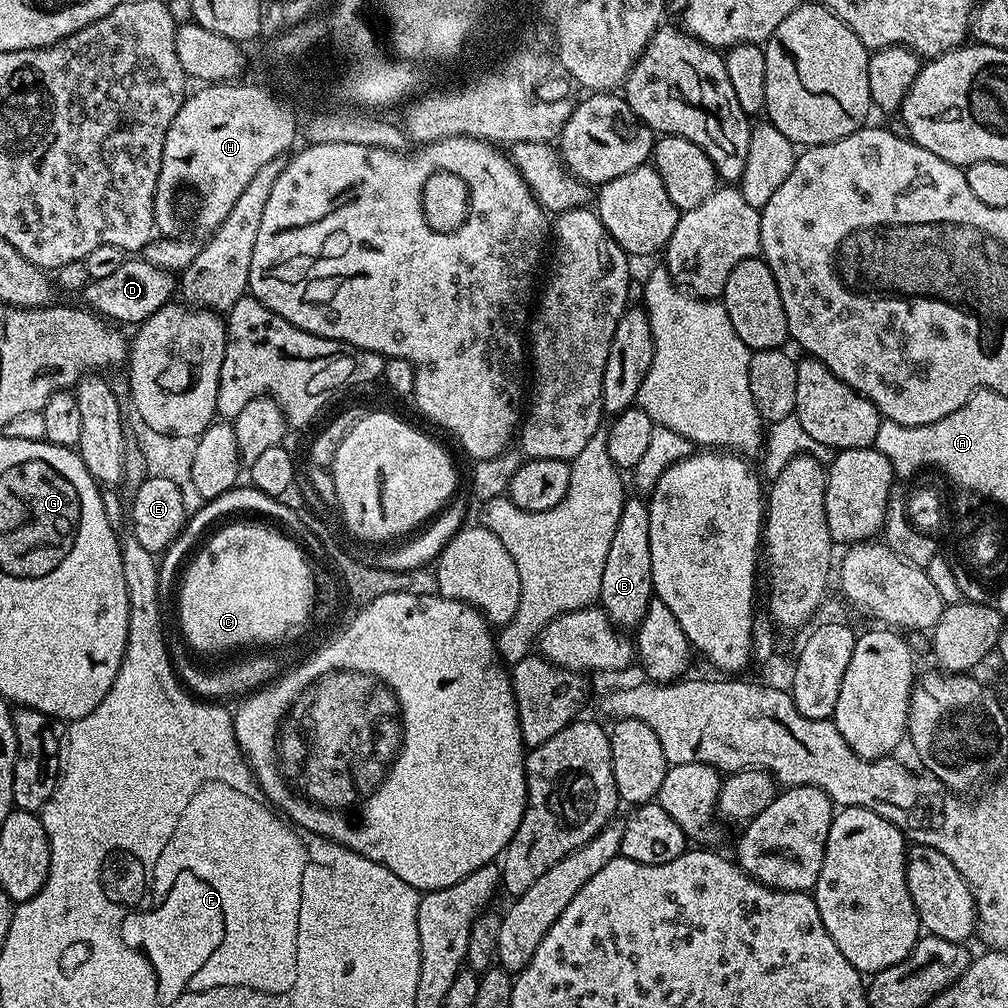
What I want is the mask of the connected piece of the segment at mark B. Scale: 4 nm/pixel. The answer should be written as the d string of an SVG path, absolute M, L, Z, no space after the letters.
M625 499L614 539L606 553L606 566L602 570L602 586L598 590L598 604L617 629L635 629L642 622L648 604L654 599L652 567L650 566L650 514L642 499Z

